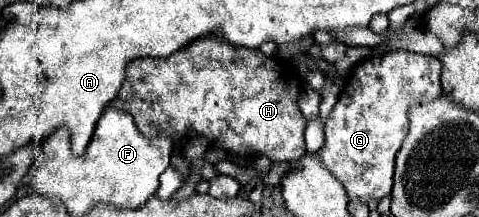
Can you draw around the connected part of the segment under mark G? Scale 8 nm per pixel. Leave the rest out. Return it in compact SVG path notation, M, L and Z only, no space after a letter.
M394 50L358 64L346 80L336 106L324 124L326 142L318 150L326 168L342 182L350 200L380 200L392 190L394 158L406 132L406 110L412 100L436 98L440 88L440 62L436 56L424 56L408 50Z

